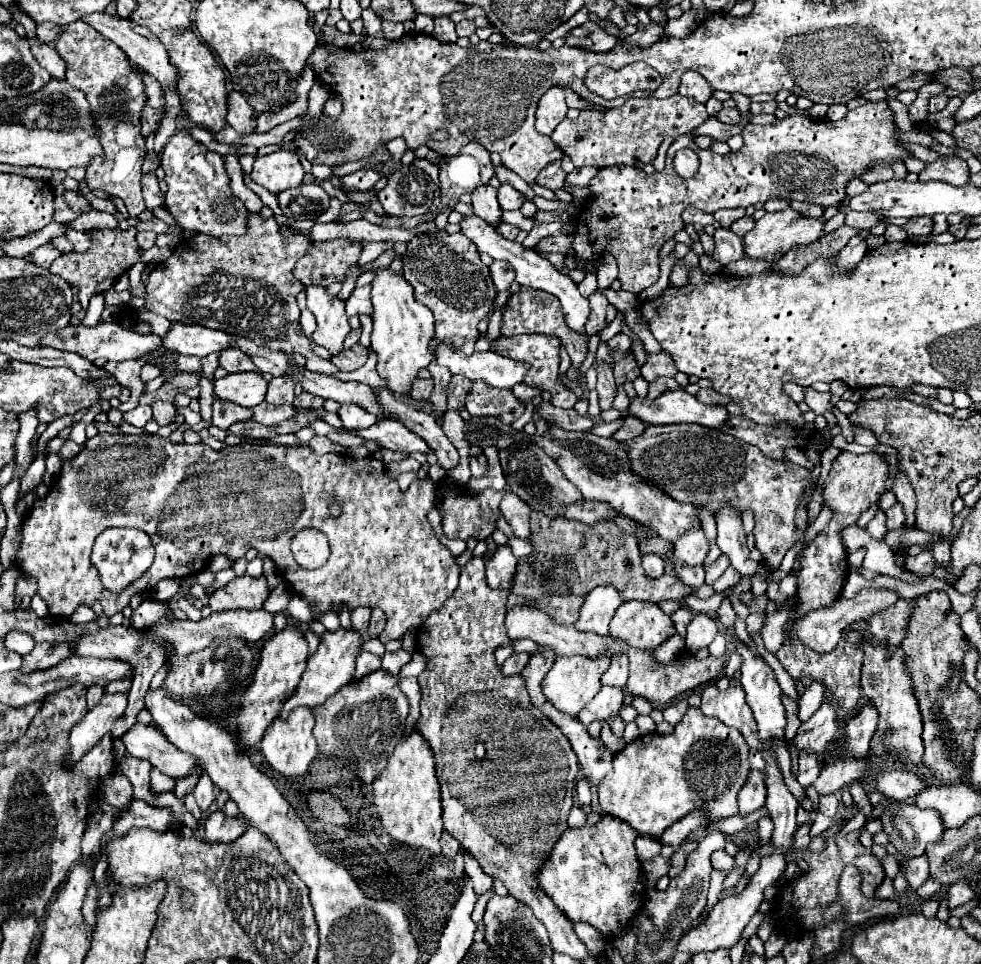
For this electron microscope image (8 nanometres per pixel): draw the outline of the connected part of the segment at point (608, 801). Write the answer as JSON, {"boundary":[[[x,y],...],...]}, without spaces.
{"boundary":[[[687,708],[683,720],[675,724],[671,734],[645,734],[627,744],[613,756],[613,772],[605,776],[599,788],[599,804],[603,812],[627,822],[639,834],[661,838],[667,826],[679,822],[691,812],[703,812],[711,820],[723,820],[735,814],[737,794],[749,776],[749,746],[741,732],[725,726],[717,718],[709,718],[701,708]]]}

